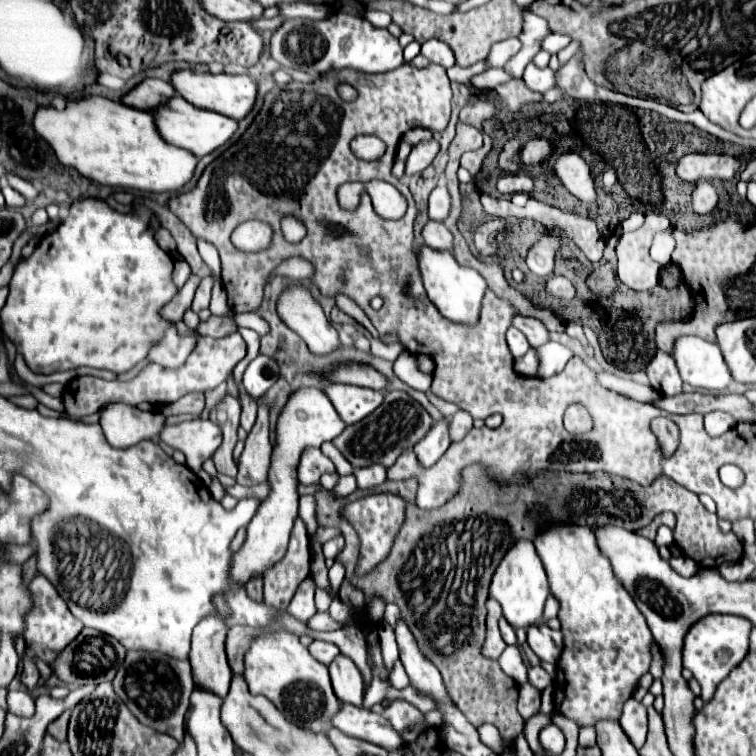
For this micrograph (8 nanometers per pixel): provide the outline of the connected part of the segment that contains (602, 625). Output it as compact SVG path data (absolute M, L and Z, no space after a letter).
M550 524L540 530L532 540L550 580L550 594L560 602L558 620L562 624L564 650L556 664L554 678L554 710L570 720L574 720L580 728L594 726L600 720L618 720L622 714L624 702L634 694L638 680L648 672L652 654L652 634L648 632L646 620L636 608L632 596L624 590L620 580L614 576L612 566L596 548L596 536L586 526L578 524Z

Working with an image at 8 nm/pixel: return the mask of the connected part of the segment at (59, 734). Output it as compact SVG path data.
M66 710L62 716L58 716L52 724L48 724L48 734L52 734L56 740L64 742L66 740L66 728L68 728L68 718L70 718L70 710Z

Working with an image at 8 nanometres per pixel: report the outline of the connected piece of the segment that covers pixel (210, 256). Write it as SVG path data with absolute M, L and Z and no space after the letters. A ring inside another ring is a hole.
M198 240L198 250L200 250L200 254L204 254L204 260L206 260L206 264L210 266L211 271L214 272L216 276L220 276L221 261L217 249L214 246L210 246L208 242L204 242L204 240Z

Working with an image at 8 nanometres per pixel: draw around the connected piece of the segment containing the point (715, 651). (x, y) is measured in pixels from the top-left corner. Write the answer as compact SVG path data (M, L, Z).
M710 614L690 626L690 630L684 638L684 646L682 646L682 664L684 664L684 668L692 670L694 678L704 682L702 694L700 694L700 698L704 702L712 700L716 686L746 656L750 628L752 628L750 620L744 620L740 616L732 616L732 614Z

